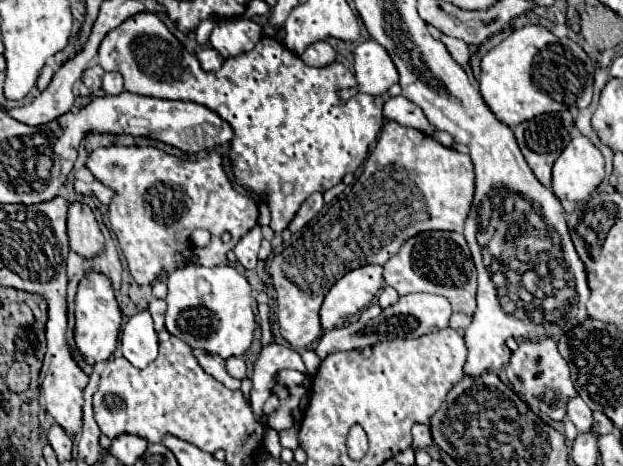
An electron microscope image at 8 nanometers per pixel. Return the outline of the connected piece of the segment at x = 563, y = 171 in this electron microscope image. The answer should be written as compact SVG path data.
M583 134L575 136L553 166L553 192L559 200L583 202L603 180L605 160Z

